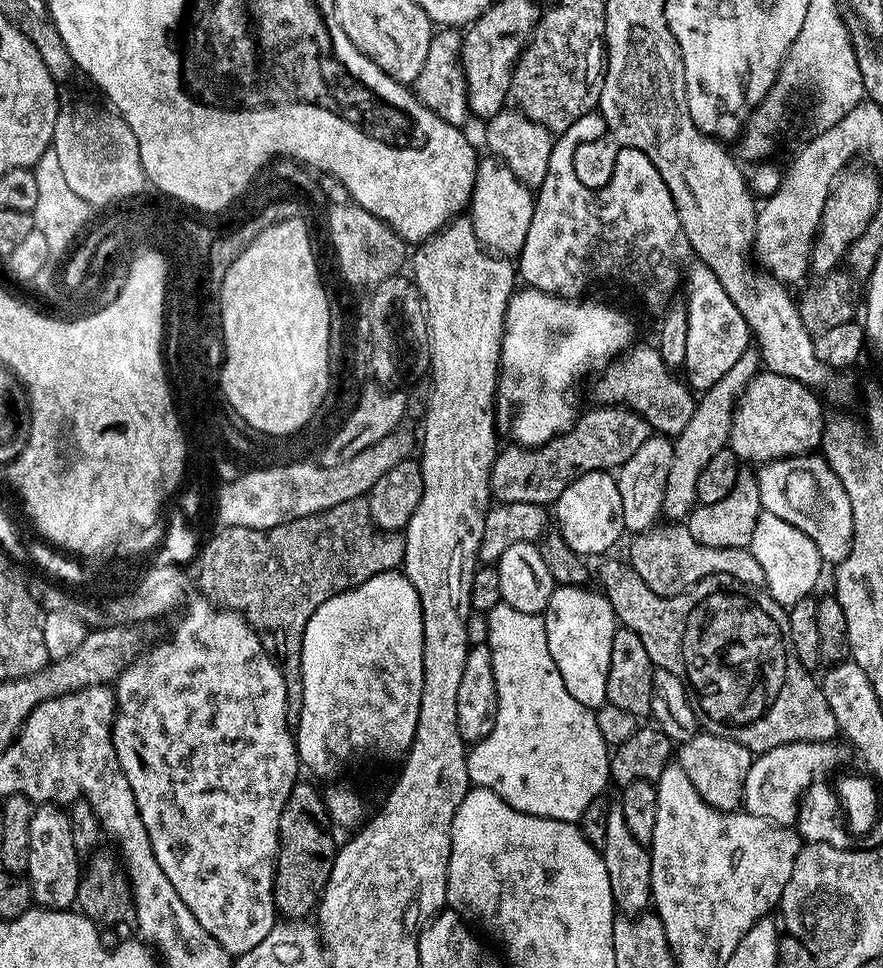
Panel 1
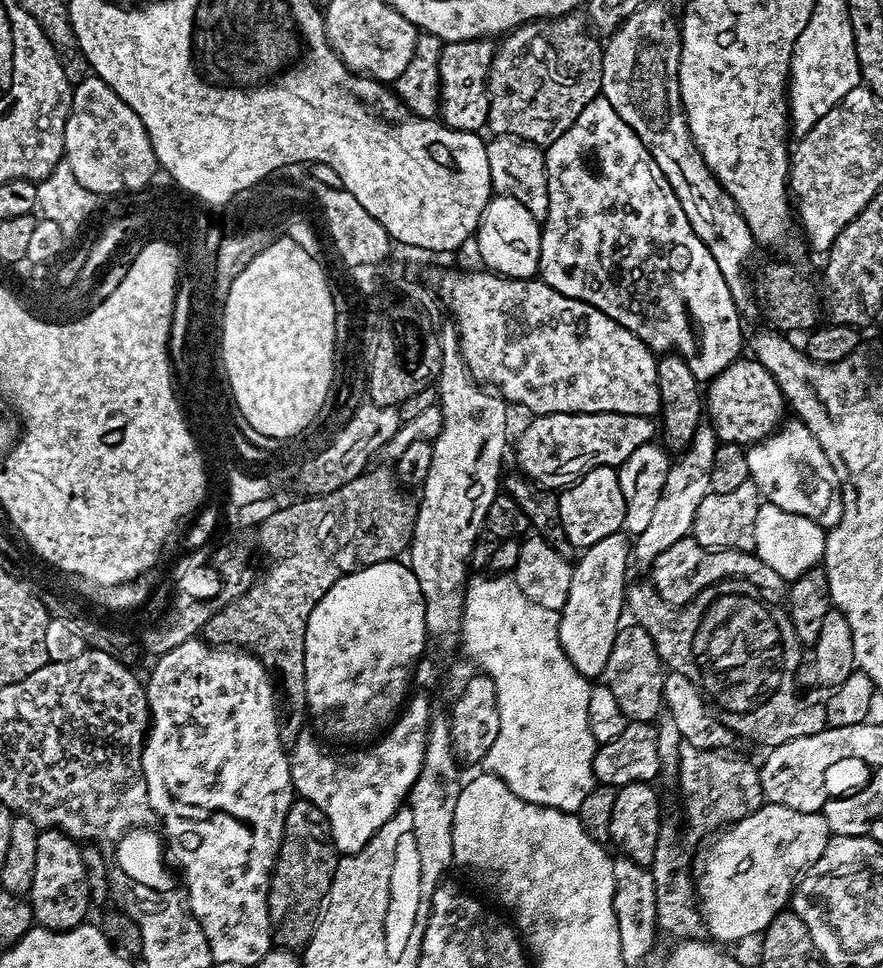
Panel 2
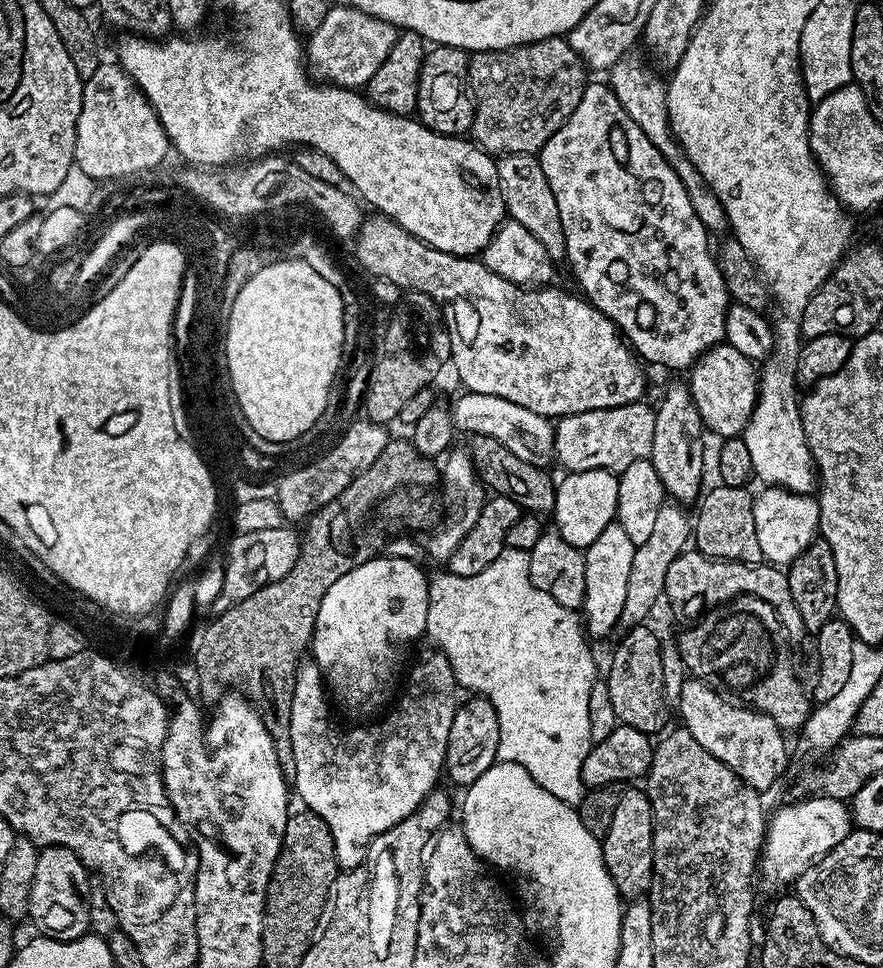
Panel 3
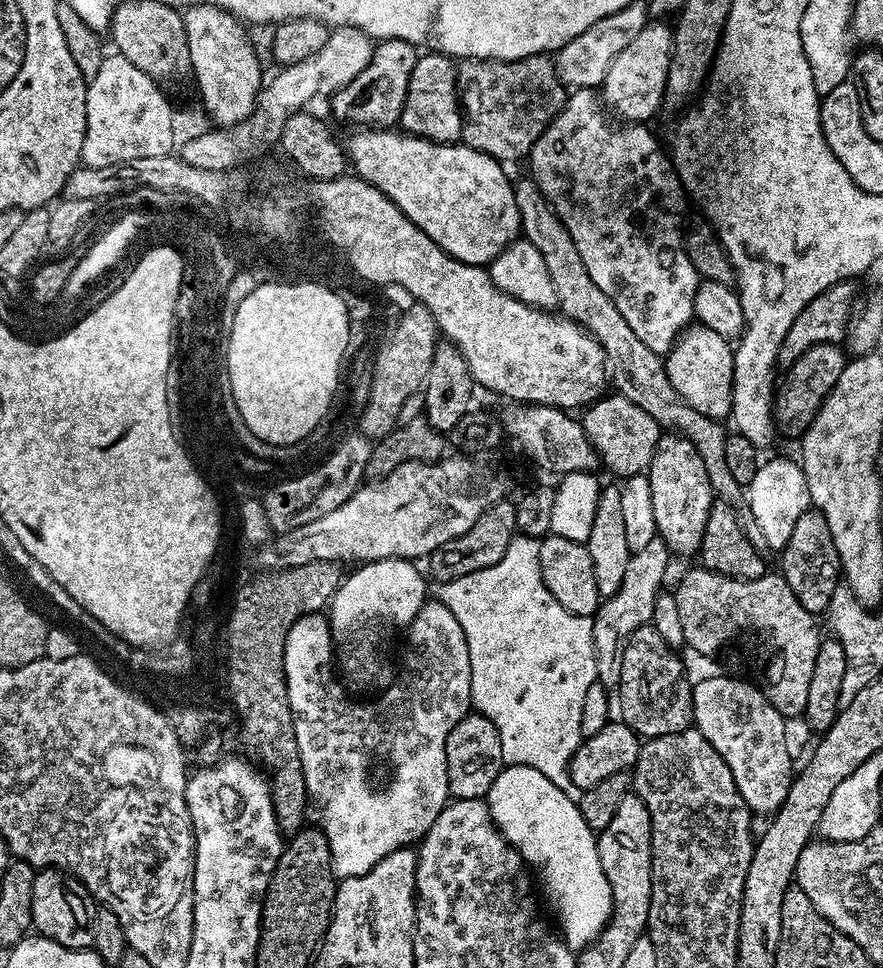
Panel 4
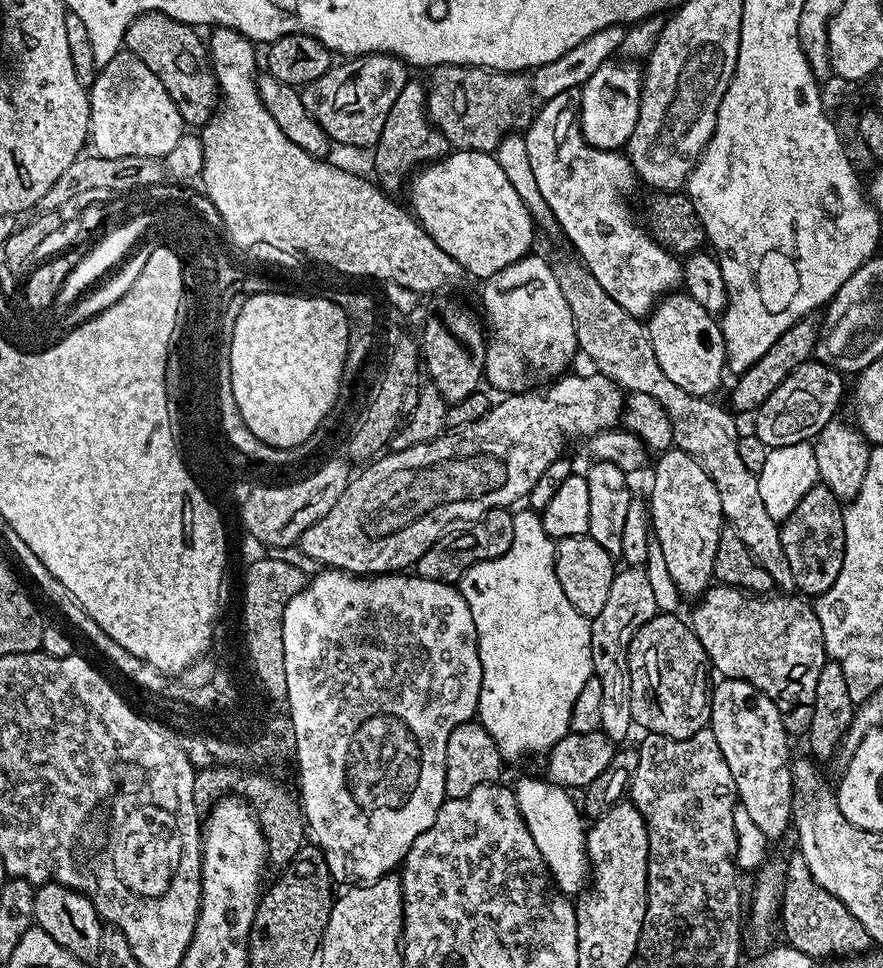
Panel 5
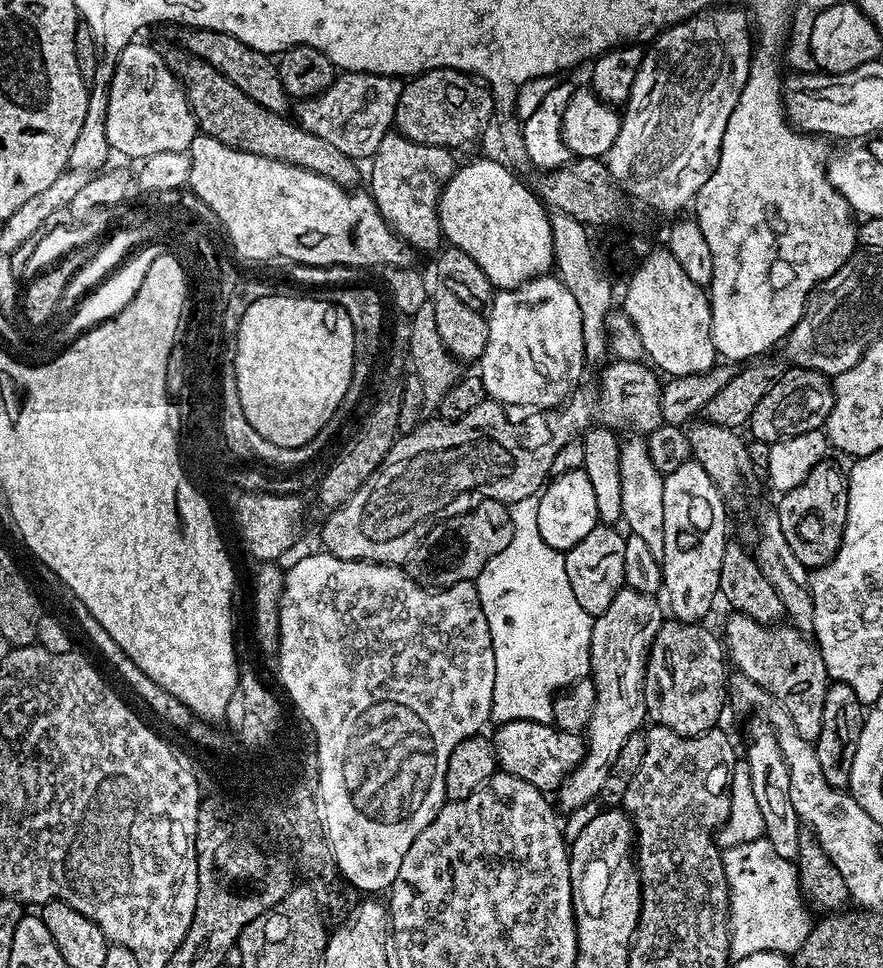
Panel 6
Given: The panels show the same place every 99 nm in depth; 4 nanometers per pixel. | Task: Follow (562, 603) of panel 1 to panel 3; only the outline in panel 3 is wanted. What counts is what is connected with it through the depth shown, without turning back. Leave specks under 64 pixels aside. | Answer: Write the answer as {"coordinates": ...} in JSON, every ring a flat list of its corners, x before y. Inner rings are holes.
{"coordinates":[[613,526,602,530,598,538,583,553,586,562,586,594,581,604,582,618,587,633,595,638,606,635,614,626,619,625,636,547,630,542,624,530]]}

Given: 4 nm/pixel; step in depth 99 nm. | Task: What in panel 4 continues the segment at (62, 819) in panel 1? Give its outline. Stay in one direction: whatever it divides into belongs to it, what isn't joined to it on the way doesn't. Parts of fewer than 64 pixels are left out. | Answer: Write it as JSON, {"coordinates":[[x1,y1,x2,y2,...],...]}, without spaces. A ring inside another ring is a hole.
{"coordinates":[[61,868,39,869,34,878,32,927,43,939,58,942,64,948,88,950,94,944,94,918,98,904,76,876]]}

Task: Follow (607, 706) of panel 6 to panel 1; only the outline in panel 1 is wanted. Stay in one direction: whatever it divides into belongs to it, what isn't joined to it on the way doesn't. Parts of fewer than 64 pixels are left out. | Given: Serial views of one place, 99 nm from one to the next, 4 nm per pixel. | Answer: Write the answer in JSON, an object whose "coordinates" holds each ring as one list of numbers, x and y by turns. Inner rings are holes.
{"coordinates":[[749,350,714,382,714,386,703,389,697,399,694,418,690,418,686,430,672,440,672,461,670,462,670,478,666,478,666,494,662,498,662,512,669,521,680,522,687,517,693,508,697,507,696,491,698,478,702,470,706,469,710,458,718,451,728,447,732,415,736,409,736,401,744,393,744,388,761,371,762,361,759,351]]}

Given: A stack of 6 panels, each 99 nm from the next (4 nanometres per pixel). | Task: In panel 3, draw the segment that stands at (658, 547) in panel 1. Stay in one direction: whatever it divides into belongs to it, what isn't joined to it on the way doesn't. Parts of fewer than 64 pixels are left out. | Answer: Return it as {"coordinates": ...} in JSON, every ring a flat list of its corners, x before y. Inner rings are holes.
{"coordinates":[[685,550,678,558,674,558,674,562,670,562,666,570,664,596,666,604,668,600,669,606,672,607,673,614,688,620,684,622,695,621,705,611,704,600,708,606,715,606,733,600,736,596,757,596,773,606,785,604,785,608,782,608,782,616,789,629,804,628,802,618,791,604,792,595,787,571,783,567,767,562,743,564,737,560,715,560,703,556,701,552]]}

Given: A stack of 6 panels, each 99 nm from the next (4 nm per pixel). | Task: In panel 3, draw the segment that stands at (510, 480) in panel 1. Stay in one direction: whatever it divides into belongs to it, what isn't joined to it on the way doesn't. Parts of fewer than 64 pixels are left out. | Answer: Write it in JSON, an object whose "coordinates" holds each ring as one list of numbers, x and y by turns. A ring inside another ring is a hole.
{"coordinates":[[644,402,561,416,555,421,556,426,554,424,551,451,556,452,557,462,568,472,604,468,619,474,626,466,651,457,655,421,655,411]]}

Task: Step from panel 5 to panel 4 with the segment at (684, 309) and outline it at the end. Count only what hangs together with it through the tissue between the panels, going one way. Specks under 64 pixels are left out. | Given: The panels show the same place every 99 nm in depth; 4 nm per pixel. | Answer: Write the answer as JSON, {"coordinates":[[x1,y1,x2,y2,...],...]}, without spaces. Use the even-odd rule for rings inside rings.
{"coordinates":[[691,323,681,332,676,344,664,360,664,369,668,372,674,390,698,414,723,421,732,415,732,383,734,374,734,348,722,334,714,334,706,326]]}

